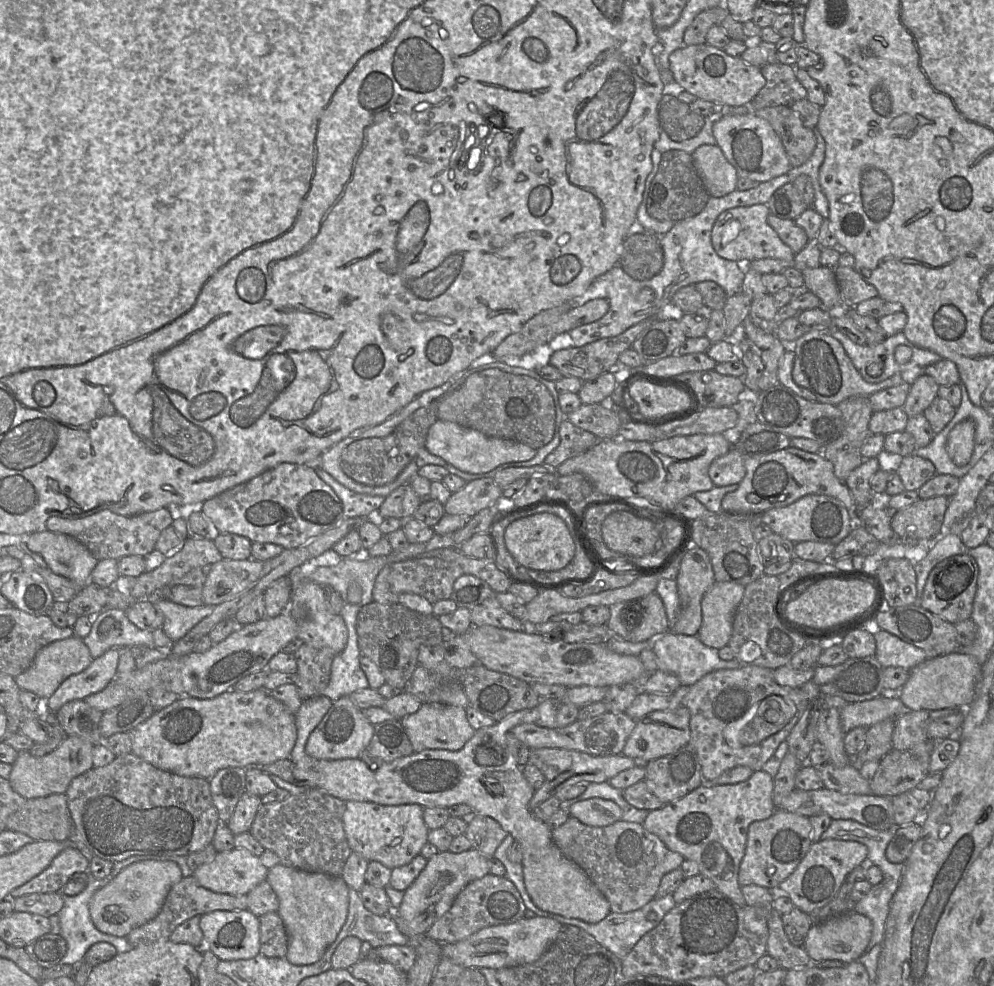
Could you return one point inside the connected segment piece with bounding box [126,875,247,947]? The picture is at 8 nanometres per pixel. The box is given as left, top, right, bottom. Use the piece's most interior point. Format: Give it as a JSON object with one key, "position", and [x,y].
{"position":[186,899]}

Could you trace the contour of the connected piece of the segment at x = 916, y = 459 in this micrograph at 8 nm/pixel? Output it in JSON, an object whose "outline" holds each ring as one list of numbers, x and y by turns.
{"outline":[[916,454,904,456,896,469,907,491,917,491,936,473,935,465,928,459]]}

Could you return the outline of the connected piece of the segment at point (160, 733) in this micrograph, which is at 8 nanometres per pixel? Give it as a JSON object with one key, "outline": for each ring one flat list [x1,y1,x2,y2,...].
{"outline":[[264,688,249,692,238,692,234,690,229,690,219,694,218,696,212,699,181,697,169,706,161,709,160,711,155,712,149,719,139,724,129,733,131,734,132,741,131,753,133,753,134,755,138,756,139,758,142,758,143,760,158,769,168,771,179,776,201,777,207,780,212,778,219,770,224,768,242,767,247,769,249,767,270,764,279,759,289,759,297,739,295,715,292,714,280,701,275,699,270,694,270,692,266,691]]}

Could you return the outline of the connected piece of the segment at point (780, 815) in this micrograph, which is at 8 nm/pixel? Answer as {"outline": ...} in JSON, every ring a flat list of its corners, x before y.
{"outline":[[776,809,765,820,751,823,738,872,740,886,756,885,779,893,779,884,795,871,809,851,812,845,811,832,812,825,808,817,780,809]]}

